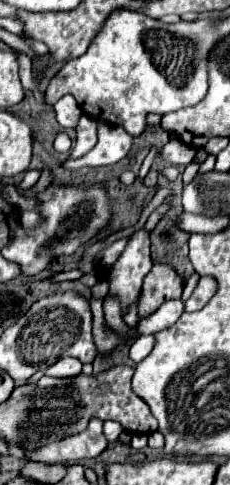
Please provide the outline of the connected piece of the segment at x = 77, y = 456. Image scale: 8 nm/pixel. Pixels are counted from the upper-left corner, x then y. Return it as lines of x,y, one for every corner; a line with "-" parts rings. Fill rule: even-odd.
92,418
88,422
86,430
82,430
78,434
64,436
56,442
46,444
46,446
26,450
24,456
32,462
40,462
40,464
46,464
46,466
64,464
64,462
76,464
76,462
86,460
86,458
96,458
108,446
108,440
102,432
102,424
104,422
100,418

